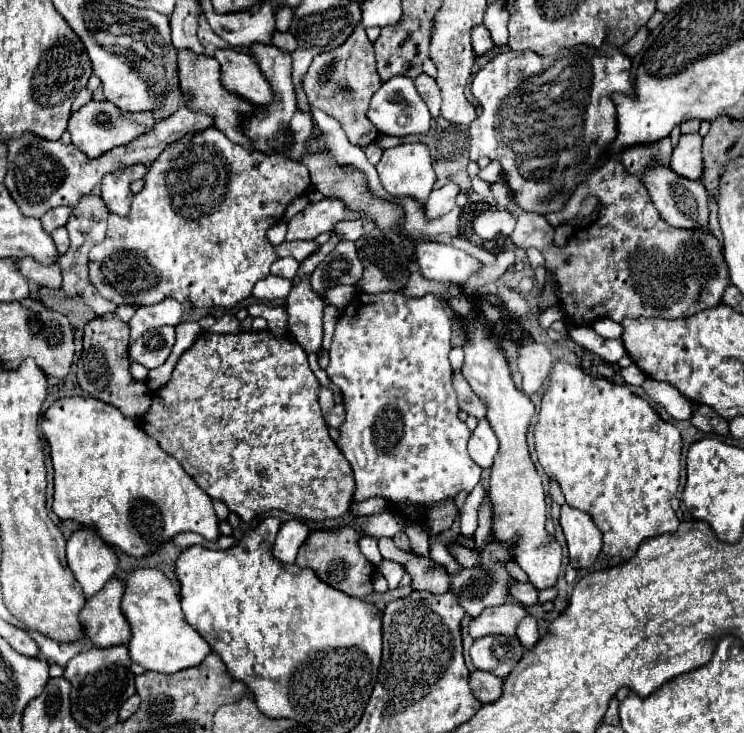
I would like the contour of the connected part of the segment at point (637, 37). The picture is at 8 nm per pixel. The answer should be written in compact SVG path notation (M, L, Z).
M642 26L640 28L640 32L636 32L624 46L622 46L622 50L626 50L626 52L630 52L632 56L636 56L642 48L644 48L644 42L646 42L646 38L648 38L648 28L646 26Z

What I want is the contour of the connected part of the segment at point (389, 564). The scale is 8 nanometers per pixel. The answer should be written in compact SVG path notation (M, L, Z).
M382 560L378 568L388 582L388 590L396 590L398 584L400 584L400 578L404 574L404 566L398 564L398 562L392 562L392 560Z

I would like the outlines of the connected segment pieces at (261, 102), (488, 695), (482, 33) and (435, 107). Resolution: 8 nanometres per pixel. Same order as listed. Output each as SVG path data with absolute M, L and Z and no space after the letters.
M228 48L216 50L214 58L220 62L222 82L230 92L256 106L268 106L268 102L272 102L272 86L250 54Z
M474 670L470 674L470 686L472 686L472 692L478 696L478 700L486 704L486 702L496 702L502 696L504 680L484 670Z
M478 26L476 30L472 30L472 48L476 50L476 54L486 54L488 50L494 48L494 42L492 42L492 36L490 36L490 30L486 26Z
M420 74L414 78L414 86L418 90L418 94L422 96L422 100L426 102L426 106L430 108L430 114L434 118L440 116L440 90L434 82L434 78L430 78L428 74Z

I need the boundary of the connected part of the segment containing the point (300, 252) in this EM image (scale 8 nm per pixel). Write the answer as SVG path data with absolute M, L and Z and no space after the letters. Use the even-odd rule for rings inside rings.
M282 242L282 244L278 244L278 246L274 246L274 252L280 256L280 258L284 258L284 256L292 256L292 258L296 258L298 262L302 262L308 254L312 254L314 250L318 248L318 244L316 242Z

